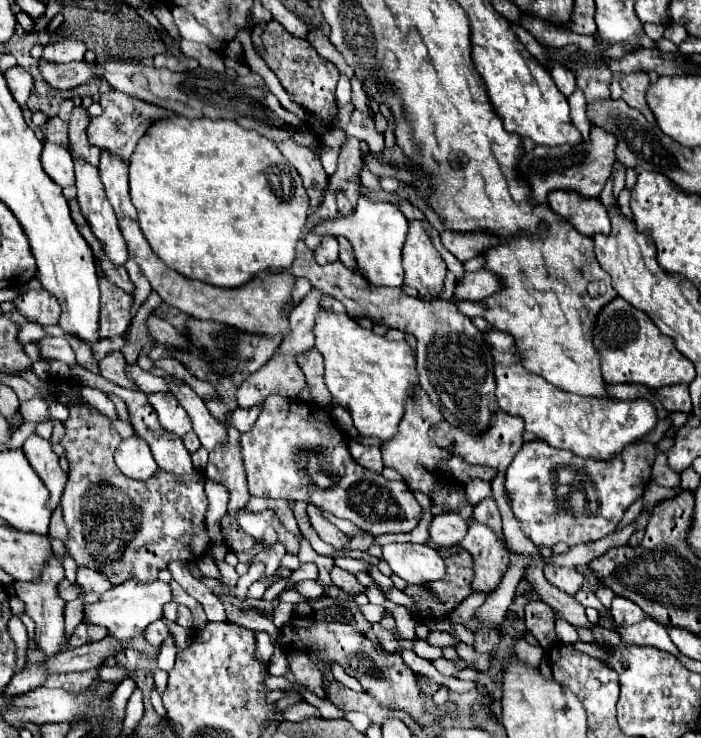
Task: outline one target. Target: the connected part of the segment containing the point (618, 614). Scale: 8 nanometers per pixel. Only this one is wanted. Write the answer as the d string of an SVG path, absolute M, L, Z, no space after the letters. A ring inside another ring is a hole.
M615 597L613 605L611 605L611 615L617 619L617 623L621 625L635 625L641 623L645 619L645 613L641 611L639 605L635 605L633 601L625 599L625 597Z

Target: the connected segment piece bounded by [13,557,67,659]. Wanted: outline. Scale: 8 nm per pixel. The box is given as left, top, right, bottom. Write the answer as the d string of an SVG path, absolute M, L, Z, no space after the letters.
M53 557L41 579L37 583L15 583L15 593L17 597L25 603L25 613L35 621L35 641L39 645L39 651L43 653L45 659L51 659L53 655L61 653L63 649L67 649L65 645L65 627L63 627L63 607L65 607L65 601L59 599L57 595L57 583L63 579L63 567L61 563Z

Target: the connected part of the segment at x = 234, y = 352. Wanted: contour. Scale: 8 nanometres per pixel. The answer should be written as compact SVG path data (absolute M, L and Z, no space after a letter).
M189 319L189 337L193 341L193 347L189 349L191 355L183 355L179 357L179 361L197 377L197 379L205 379L209 383L215 385L219 399L217 401L205 401L207 409L211 411L213 417L217 417L217 421L225 423L225 417L237 407L235 403L235 385L241 383L245 377L249 377L251 373L255 373L257 369L261 369L271 355L277 351L277 347L281 345L281 339L261 339L257 335L245 335L241 331L235 331L231 327L225 327L221 323L213 323L213 321L197 321L197 319Z

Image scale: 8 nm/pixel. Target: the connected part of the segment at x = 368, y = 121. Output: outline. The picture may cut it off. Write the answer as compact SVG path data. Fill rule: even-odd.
M353 111L345 133L363 139L369 147L373 147L373 151L381 151L381 147L383 147L383 133L381 131L377 133L373 117L369 117L361 111Z

